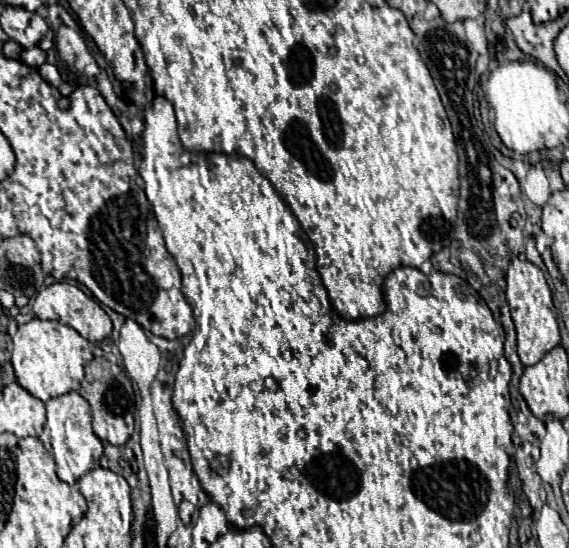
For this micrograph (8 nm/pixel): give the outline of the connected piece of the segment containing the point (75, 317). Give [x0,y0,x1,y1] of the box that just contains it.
[33,283,111,343]

